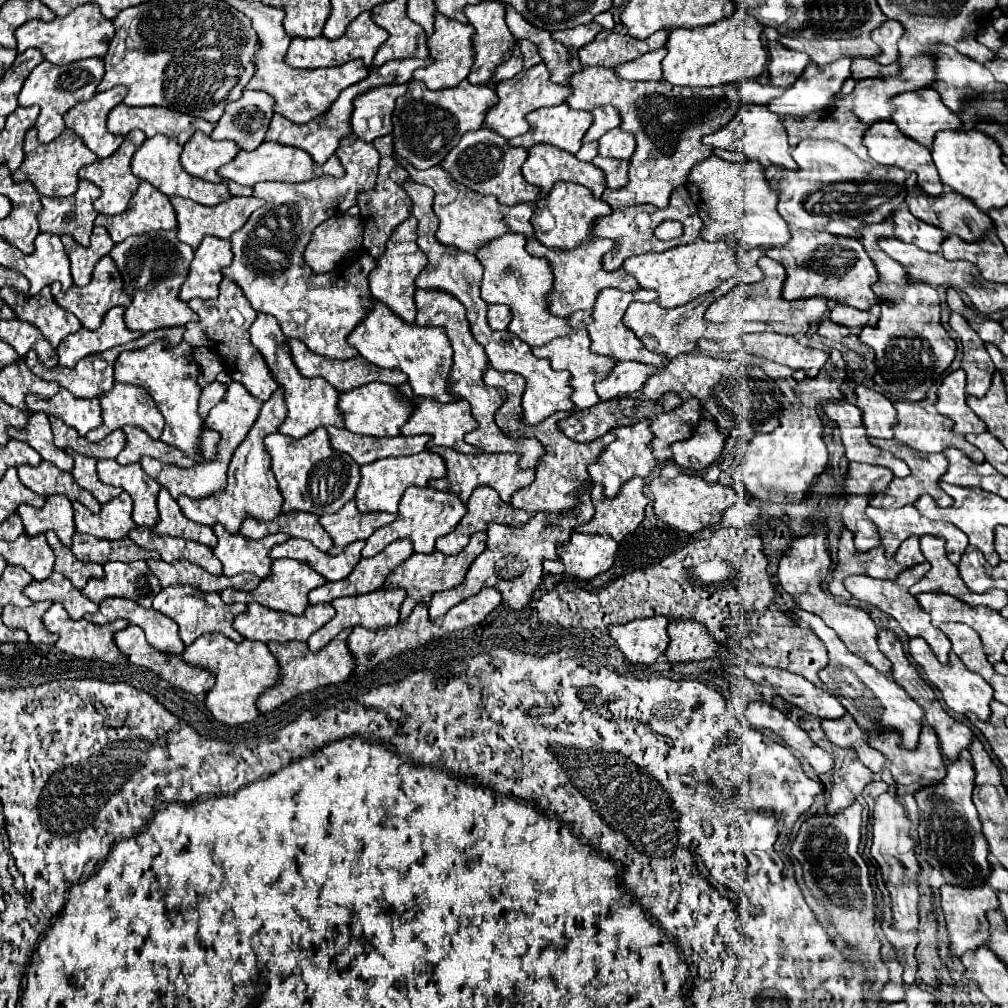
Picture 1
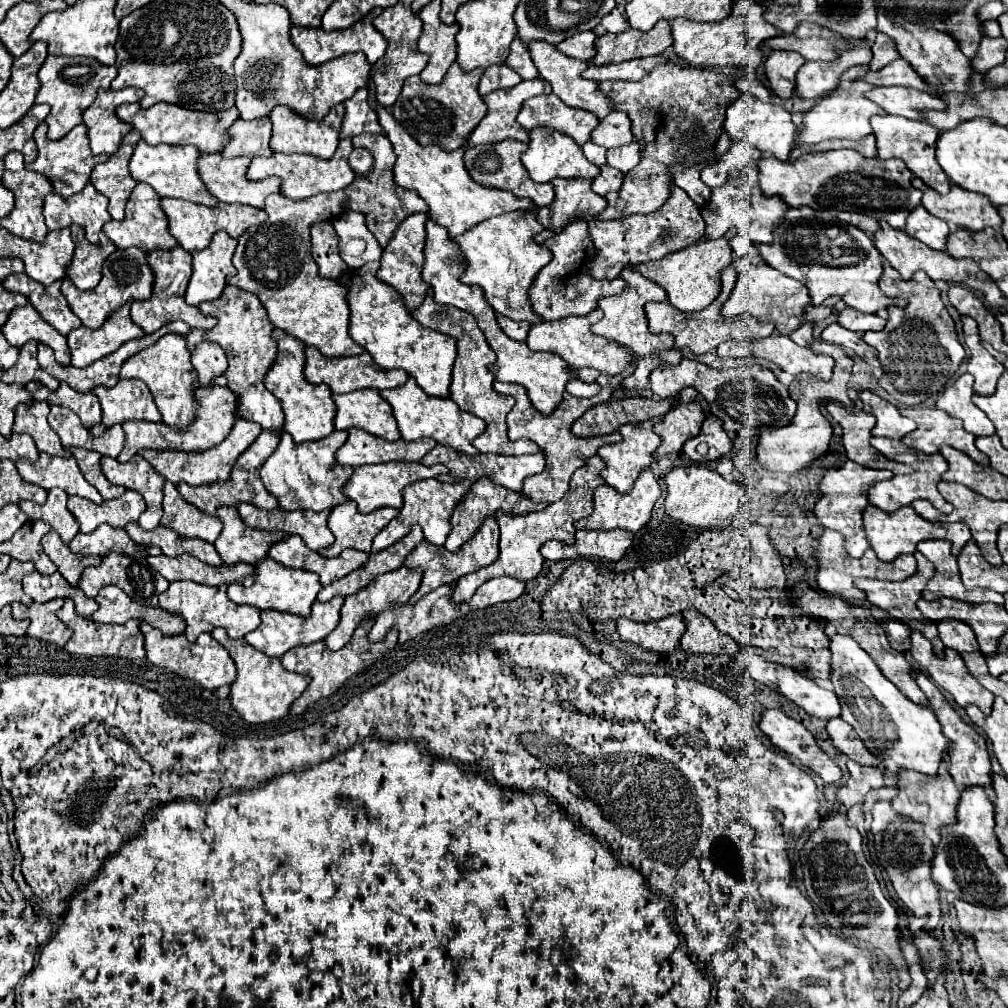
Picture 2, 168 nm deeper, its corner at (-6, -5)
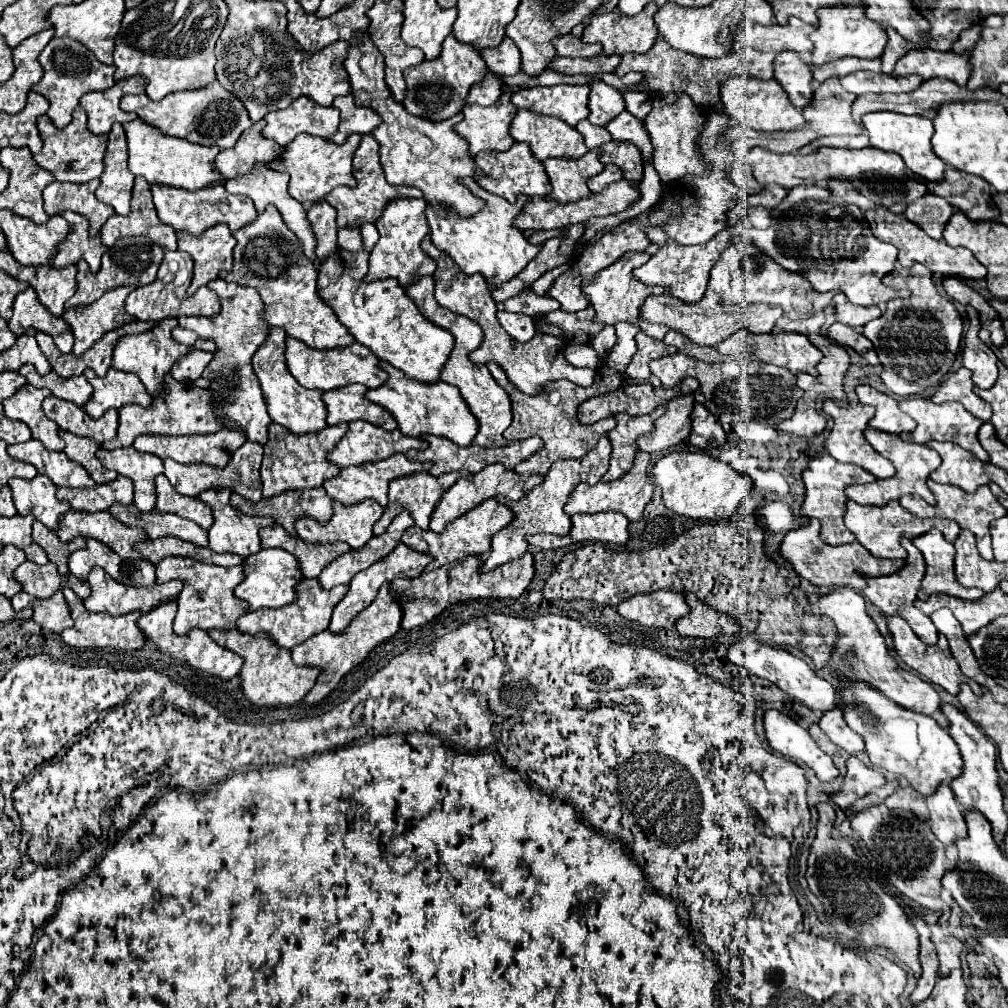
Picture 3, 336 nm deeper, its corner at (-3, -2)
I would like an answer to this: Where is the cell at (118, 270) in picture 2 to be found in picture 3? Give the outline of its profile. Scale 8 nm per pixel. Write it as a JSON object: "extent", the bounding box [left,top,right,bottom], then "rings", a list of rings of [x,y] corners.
{"extent":[66,237,164,309],"rings":[[[122,237],[114,247],[110,247],[104,257],[102,257],[102,267],[96,275],[90,273],[86,263],[78,263],[78,273],[76,273],[76,293],[72,299],[66,301],[66,309],[78,309],[86,307],[94,301],[98,301],[106,291],[112,291],[116,287],[132,285],[132,287],[144,287],[148,283],[156,281],[156,273],[160,267],[160,261],[164,257],[164,249],[154,245],[150,239],[144,237]]]}

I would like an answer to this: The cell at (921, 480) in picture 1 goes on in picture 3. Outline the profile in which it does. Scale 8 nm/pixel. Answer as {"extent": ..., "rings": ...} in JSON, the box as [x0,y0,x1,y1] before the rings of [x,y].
{"extent":[864,427,940,505],"rings":[[[868,427],[864,431],[868,443],[876,449],[883,457],[892,461],[892,465],[896,467],[896,475],[886,479],[886,489],[880,489],[880,505],[892,501],[892,499],[900,499],[902,495],[918,495],[922,499],[926,499],[928,503],[936,503],[936,497],[932,495],[932,491],[928,489],[926,485],[926,477],[940,465],[940,455],[926,447],[926,445],[918,445],[918,443],[908,443],[908,441],[902,441],[898,435],[892,433],[886,433],[884,431],[876,431],[872,427]]]}

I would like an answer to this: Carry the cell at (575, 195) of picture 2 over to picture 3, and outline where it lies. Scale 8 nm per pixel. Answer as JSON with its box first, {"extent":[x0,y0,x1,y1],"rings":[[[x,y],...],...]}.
{"extent":[544,148,603,205],"rings":[[[600,148],[588,151],[586,157],[578,159],[578,163],[570,163],[570,159],[546,159],[544,169],[552,183],[552,193],[548,199],[562,205],[588,199],[592,193],[587,187],[587,181],[599,174],[603,168]]]}

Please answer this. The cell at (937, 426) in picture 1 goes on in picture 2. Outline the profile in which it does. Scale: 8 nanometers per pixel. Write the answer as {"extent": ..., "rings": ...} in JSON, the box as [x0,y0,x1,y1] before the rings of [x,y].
{"extent":[899,406,989,466],"rings":[[[901,406],[899,410],[903,416],[913,418],[917,422],[917,430],[903,438],[907,446],[913,446],[915,450],[921,450],[925,454],[933,454],[939,450],[941,444],[947,444],[965,452],[981,466],[989,466],[989,458],[985,458],[985,454],[977,450],[975,436],[963,428],[963,422],[959,418],[953,418],[951,414],[945,414],[937,408]]]}

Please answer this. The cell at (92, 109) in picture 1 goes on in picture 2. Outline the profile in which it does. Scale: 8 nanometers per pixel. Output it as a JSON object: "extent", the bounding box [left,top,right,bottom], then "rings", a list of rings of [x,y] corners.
{"extent":[83,88,143,156],"rings":[[[123,88],[123,90],[99,90],[95,102],[85,110],[83,122],[89,128],[89,140],[93,154],[111,156],[113,150],[119,148],[121,138],[133,130],[127,122],[121,122],[115,114],[115,108],[123,102],[139,102],[143,98],[143,90],[139,88]]]}

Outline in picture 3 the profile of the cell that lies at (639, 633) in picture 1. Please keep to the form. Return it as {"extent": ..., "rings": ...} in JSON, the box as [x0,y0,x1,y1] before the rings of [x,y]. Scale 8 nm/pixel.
{"extent":[618,591,690,629],"rings":[[[654,591],[618,605],[618,613],[624,619],[654,629],[672,629],[688,611],[690,607],[686,605],[684,595],[674,591]]]}

